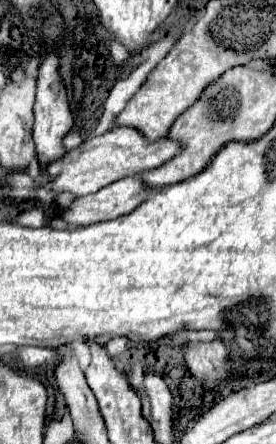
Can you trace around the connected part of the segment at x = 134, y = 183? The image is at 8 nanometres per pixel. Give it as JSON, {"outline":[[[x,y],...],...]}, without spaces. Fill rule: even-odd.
{"outline":[[[125,177],[99,189],[97,193],[75,199],[69,209],[63,209],[59,213],[59,217],[71,227],[117,219],[131,213],[139,203],[143,203],[147,199],[147,193],[149,187],[141,177]]]}

